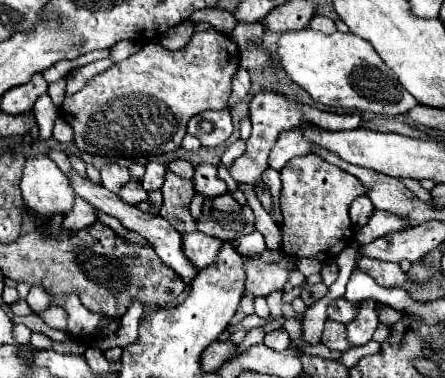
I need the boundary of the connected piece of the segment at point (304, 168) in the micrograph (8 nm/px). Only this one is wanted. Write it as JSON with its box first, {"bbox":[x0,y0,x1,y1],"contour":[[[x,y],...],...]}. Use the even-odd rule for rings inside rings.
{"bbox":[281,155,369,261],"contour":[[[305,155],[295,157],[281,169],[281,251],[293,259],[313,257],[319,261],[333,261],[341,253],[341,245],[353,239],[353,225],[349,221],[349,205],[361,197],[367,195],[369,189],[357,181],[357,177],[345,173],[343,169],[329,165],[317,155]]]}

